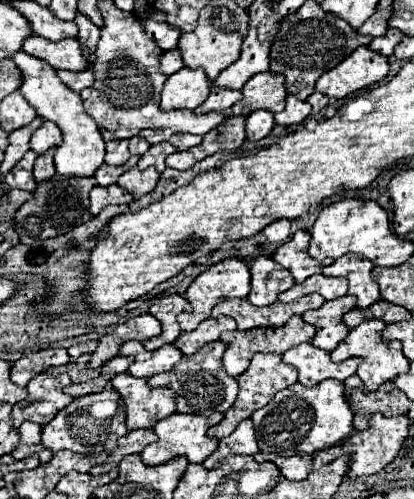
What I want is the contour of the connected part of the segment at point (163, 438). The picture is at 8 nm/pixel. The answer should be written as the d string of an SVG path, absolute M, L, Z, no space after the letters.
M171 414L171 418L165 418L161 422L157 422L157 426L153 428L153 432L157 434L157 442L151 444L151 450L143 450L141 458L145 464L149 466L157 466L163 464L167 460L171 460L173 456L185 456L189 462L193 464L203 464L207 456L211 456L217 450L219 440L217 438L209 438L207 430L213 426L213 418L207 416L197 416L197 414Z

